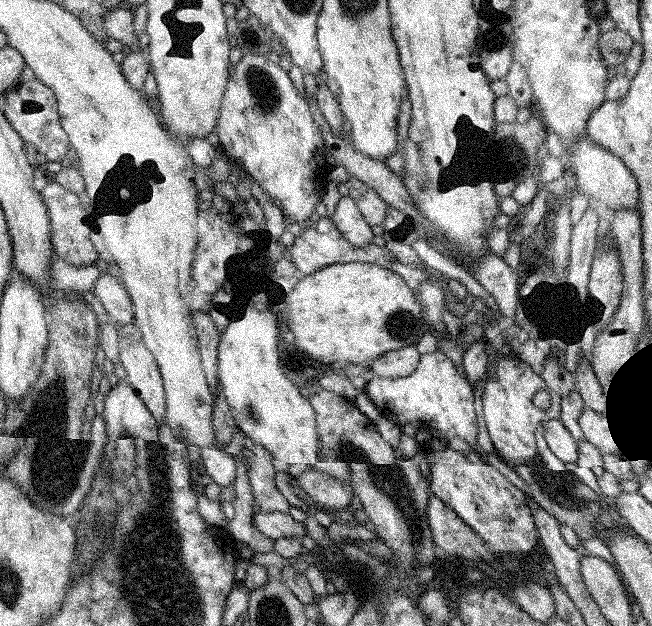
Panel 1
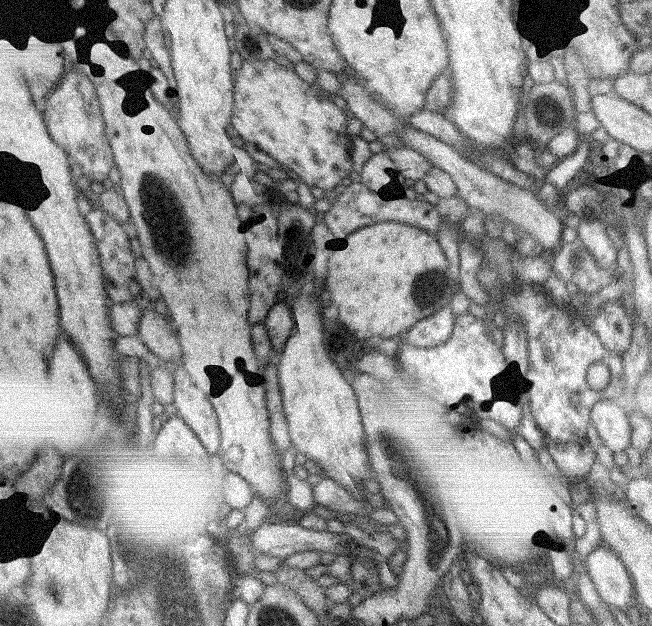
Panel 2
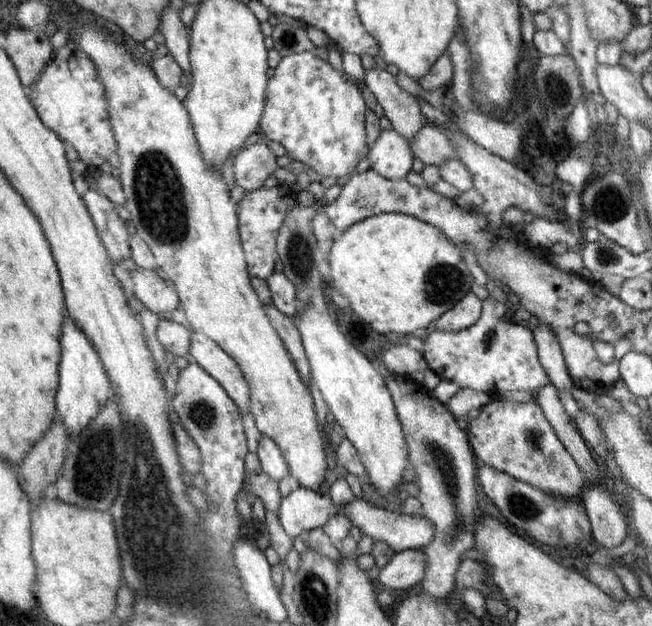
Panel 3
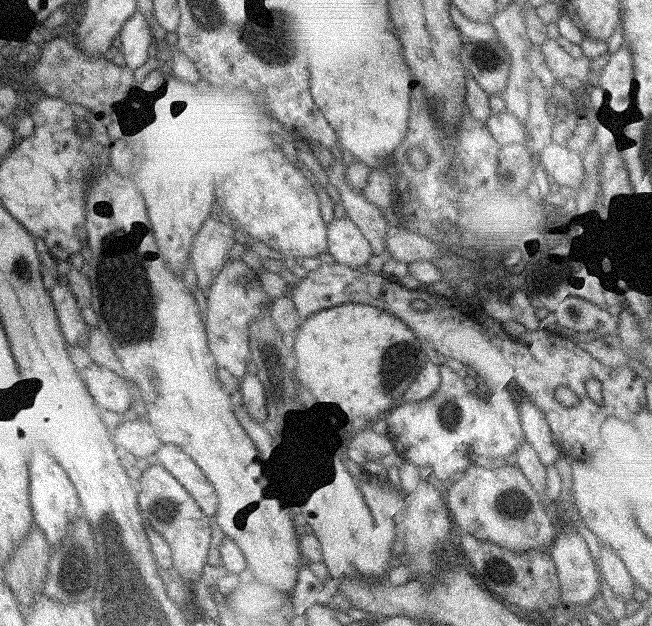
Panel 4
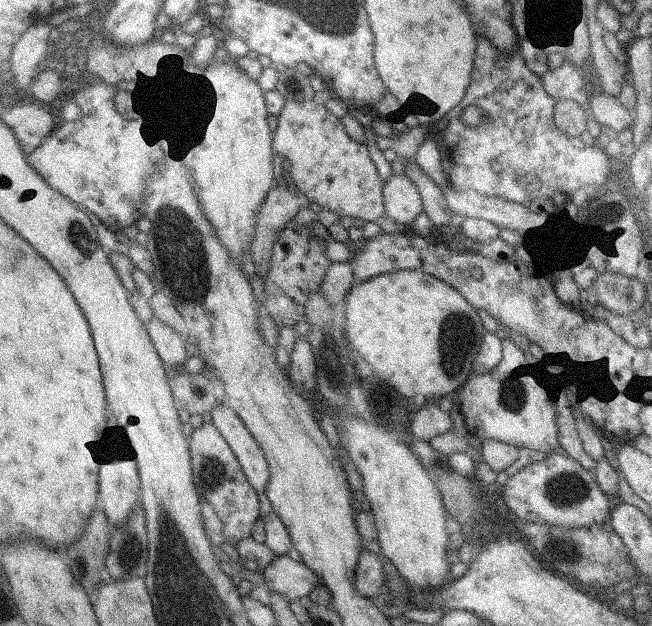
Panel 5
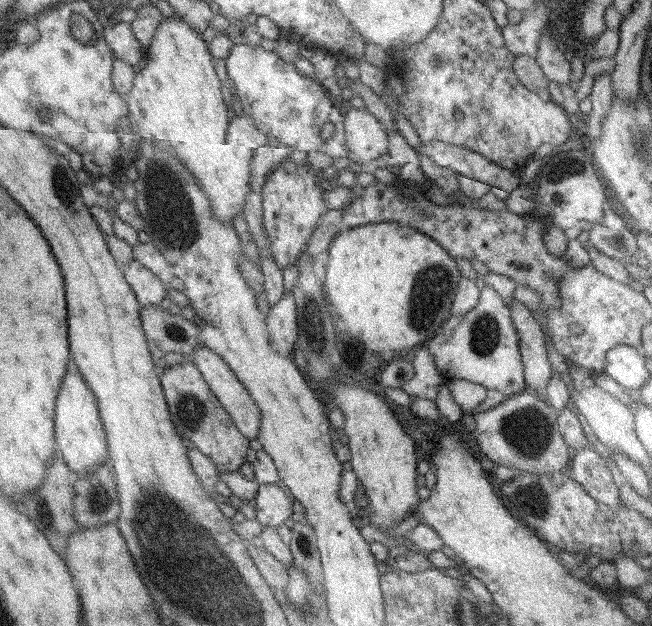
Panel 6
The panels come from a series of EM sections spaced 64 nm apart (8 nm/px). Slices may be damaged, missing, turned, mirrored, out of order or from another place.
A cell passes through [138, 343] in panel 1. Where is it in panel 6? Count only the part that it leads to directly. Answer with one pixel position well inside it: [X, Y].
[229, 388]

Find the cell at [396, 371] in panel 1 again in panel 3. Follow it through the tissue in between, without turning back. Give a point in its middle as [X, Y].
[465, 315]

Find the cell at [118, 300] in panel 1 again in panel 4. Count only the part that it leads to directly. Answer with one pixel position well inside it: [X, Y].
[108, 387]

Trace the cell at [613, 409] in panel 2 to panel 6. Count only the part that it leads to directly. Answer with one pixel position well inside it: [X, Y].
[628, 368]

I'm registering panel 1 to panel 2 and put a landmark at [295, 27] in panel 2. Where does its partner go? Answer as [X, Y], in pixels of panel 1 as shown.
[292, 32]

